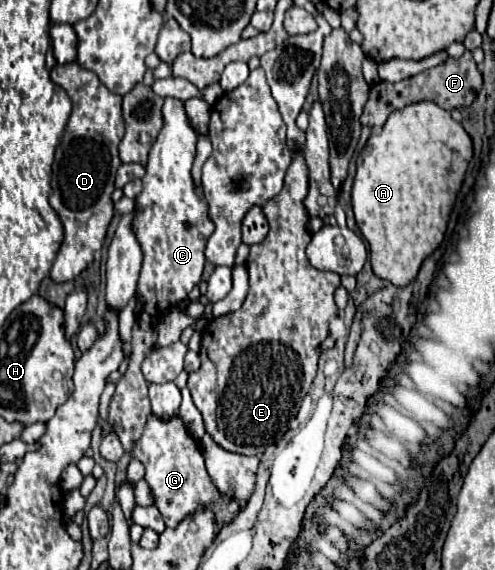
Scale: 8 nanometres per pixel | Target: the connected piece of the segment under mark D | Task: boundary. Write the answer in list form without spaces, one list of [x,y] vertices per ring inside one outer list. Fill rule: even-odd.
[[[79,63],[55,65],[51,69],[51,79],[67,91],[73,103],[71,117],[55,153],[51,179],[53,193],[49,197],[49,203],[57,211],[65,229],[65,239],[51,269],[51,277],[61,283],[75,279],[93,261],[93,251],[101,249],[105,241],[107,227],[113,217],[113,181],[121,165],[117,147],[123,139],[125,127],[121,115],[121,95],[111,93],[93,71],[81,67]]]

